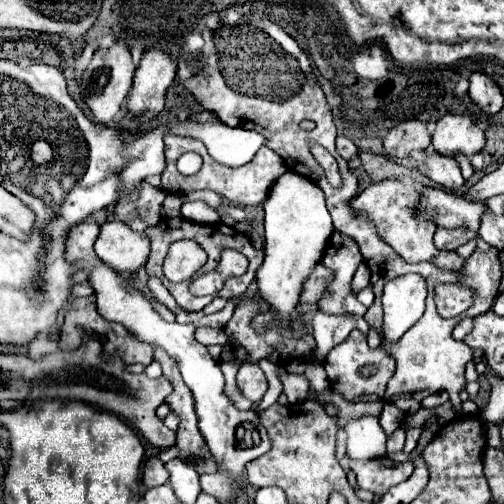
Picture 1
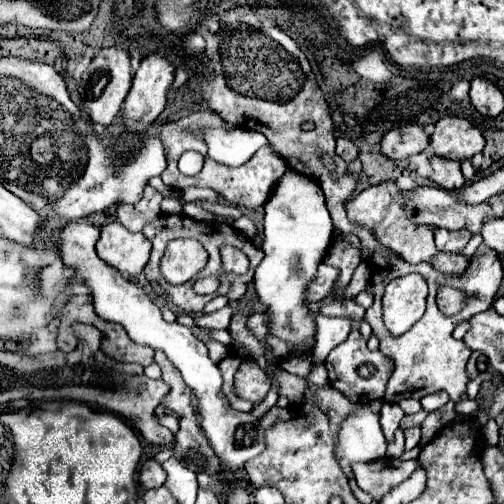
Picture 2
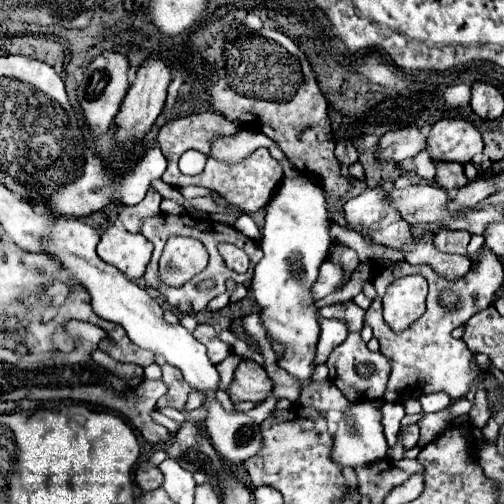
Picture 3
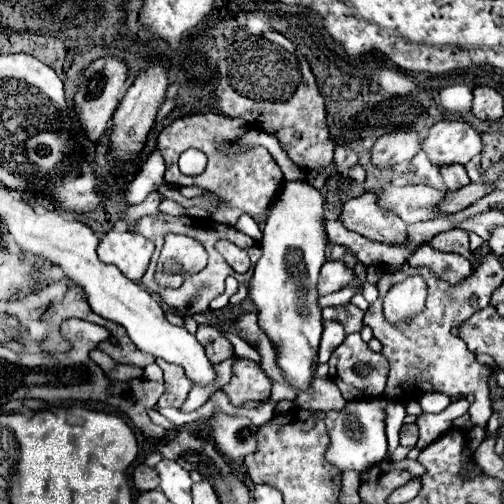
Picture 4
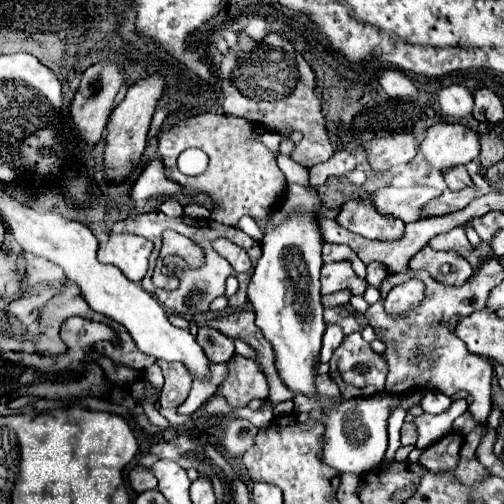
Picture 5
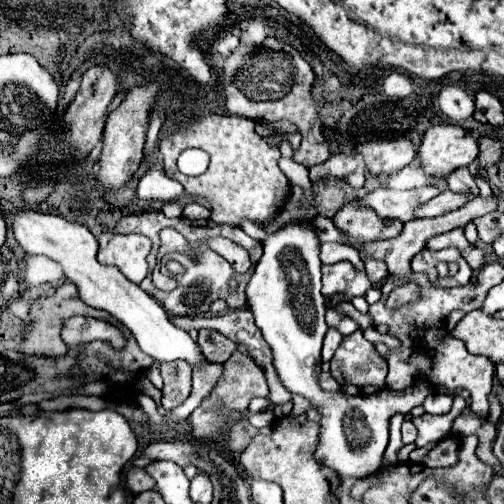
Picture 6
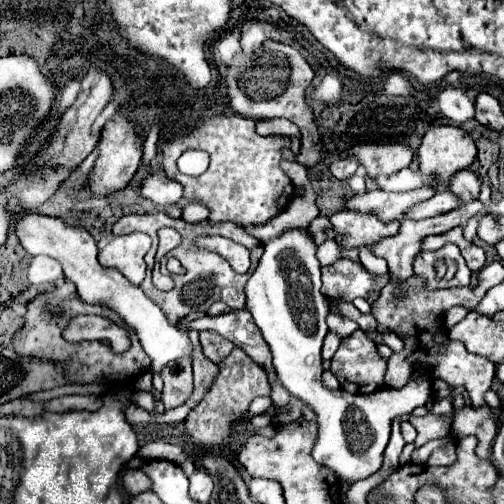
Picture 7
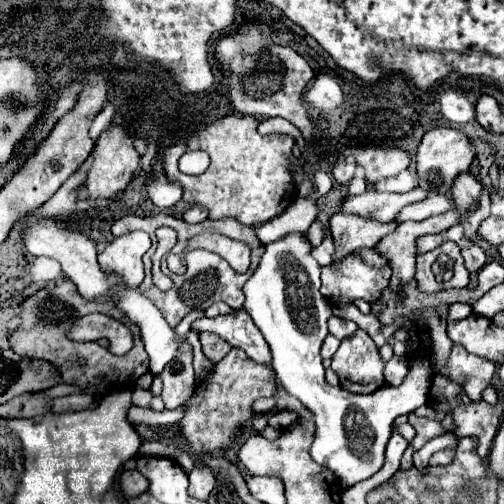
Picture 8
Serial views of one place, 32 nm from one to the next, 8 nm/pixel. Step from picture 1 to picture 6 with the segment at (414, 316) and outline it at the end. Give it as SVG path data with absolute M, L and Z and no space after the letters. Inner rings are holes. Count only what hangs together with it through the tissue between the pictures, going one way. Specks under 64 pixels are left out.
M410 282L410 284L404 284L404 286L398 286L398 288L394 288L386 304L388 304L390 308L400 308L400 306L408 304L410 300L414 300L416 296L418 296L418 286Z

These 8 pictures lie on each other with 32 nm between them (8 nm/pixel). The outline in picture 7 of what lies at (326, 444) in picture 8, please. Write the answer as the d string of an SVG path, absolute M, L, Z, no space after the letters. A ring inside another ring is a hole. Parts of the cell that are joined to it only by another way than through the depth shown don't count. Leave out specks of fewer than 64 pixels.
M290 230L284 232L282 236L270 240L264 244L264 254L260 258L260 264L256 268L256 272L250 276L250 280L246 282L246 310L252 314L256 326L260 328L264 340L268 342L272 356L274 356L274 370L278 380L282 382L282 386L296 398L300 398L304 404L308 404L314 414L316 414L316 422L318 422L318 436L312 448L312 458L322 464L328 466L330 470L336 472L336 476L340 478L340 482L358 482L364 480L368 476L372 476L374 472L380 470L382 460L384 460L384 448L388 444L390 438L390 426L392 420L400 414L410 414L414 408L424 406L426 400L430 398L430 374L428 368L424 366L416 366L410 380L402 386L402 388L380 388L372 394L350 394L342 388L330 390L322 384L322 356L320 356L320 348L322 348L322 340L328 334L328 326L326 326L326 316L330 314L330 304L328 298L320 294L320 262L316 260L316 244L310 238L308 232L302 230Z

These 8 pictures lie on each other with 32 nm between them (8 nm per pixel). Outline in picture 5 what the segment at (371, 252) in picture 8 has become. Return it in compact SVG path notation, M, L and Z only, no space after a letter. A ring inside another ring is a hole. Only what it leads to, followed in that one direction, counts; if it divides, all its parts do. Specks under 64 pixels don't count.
M373 262L366 266L366 280L367 282L376 287L379 288L382 280L385 278L385 276L388 274L387 268L382 263Z

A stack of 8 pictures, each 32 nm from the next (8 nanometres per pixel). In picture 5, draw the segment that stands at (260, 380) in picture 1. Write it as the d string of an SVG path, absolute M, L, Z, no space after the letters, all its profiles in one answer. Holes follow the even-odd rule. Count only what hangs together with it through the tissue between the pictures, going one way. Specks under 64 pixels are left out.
M234 354L228 362L228 376L218 386L216 396L224 396L232 408L244 408L254 398L268 398L268 382L252 358Z

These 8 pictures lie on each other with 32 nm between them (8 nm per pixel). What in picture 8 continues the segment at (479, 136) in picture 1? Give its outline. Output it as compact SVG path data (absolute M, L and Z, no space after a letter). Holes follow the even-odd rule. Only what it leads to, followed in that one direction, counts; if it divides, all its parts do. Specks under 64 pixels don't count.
M434 128L430 132L424 134L418 152L416 152L416 170L418 170L418 178L426 180L428 176L438 176L442 180L442 186L432 186L432 182L420 182L420 188L428 190L428 192L448 192L452 188L452 182L458 174L466 172L470 168L474 160L474 150L470 148L470 140L466 138L466 134L462 134L460 130L454 128Z

